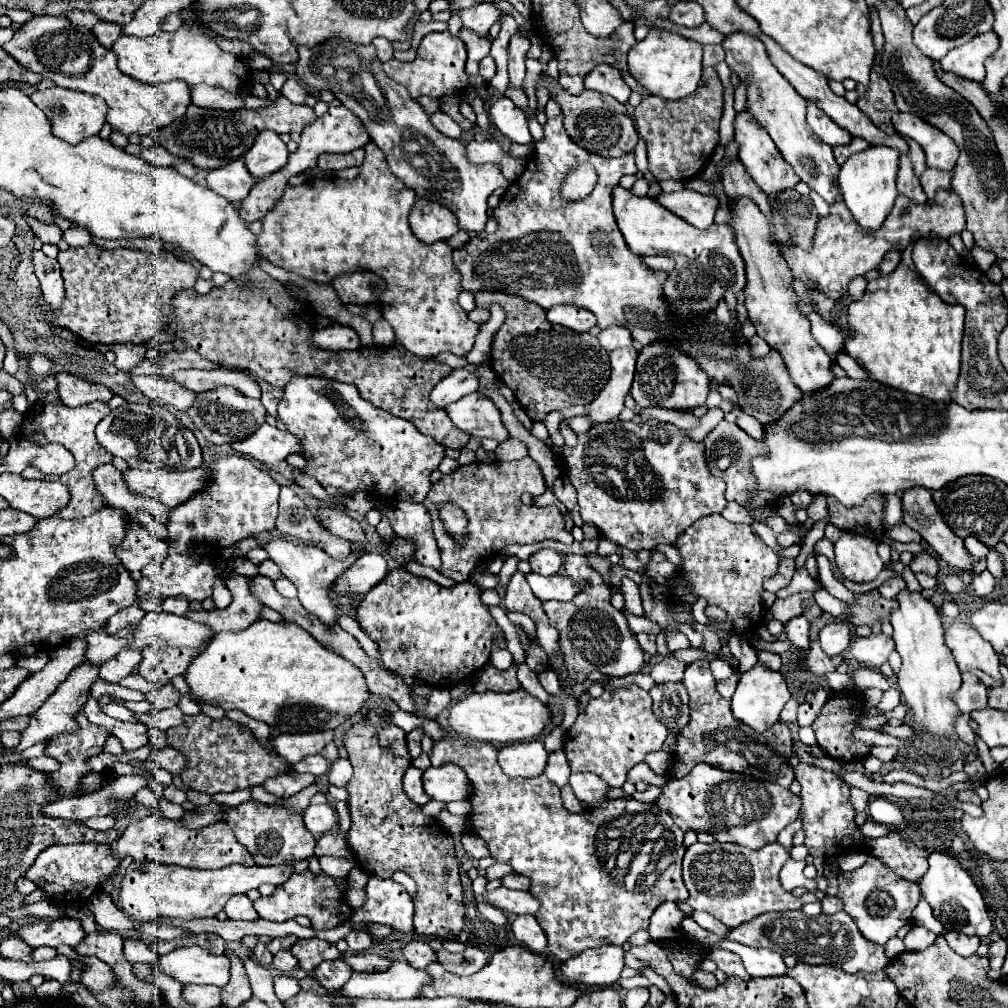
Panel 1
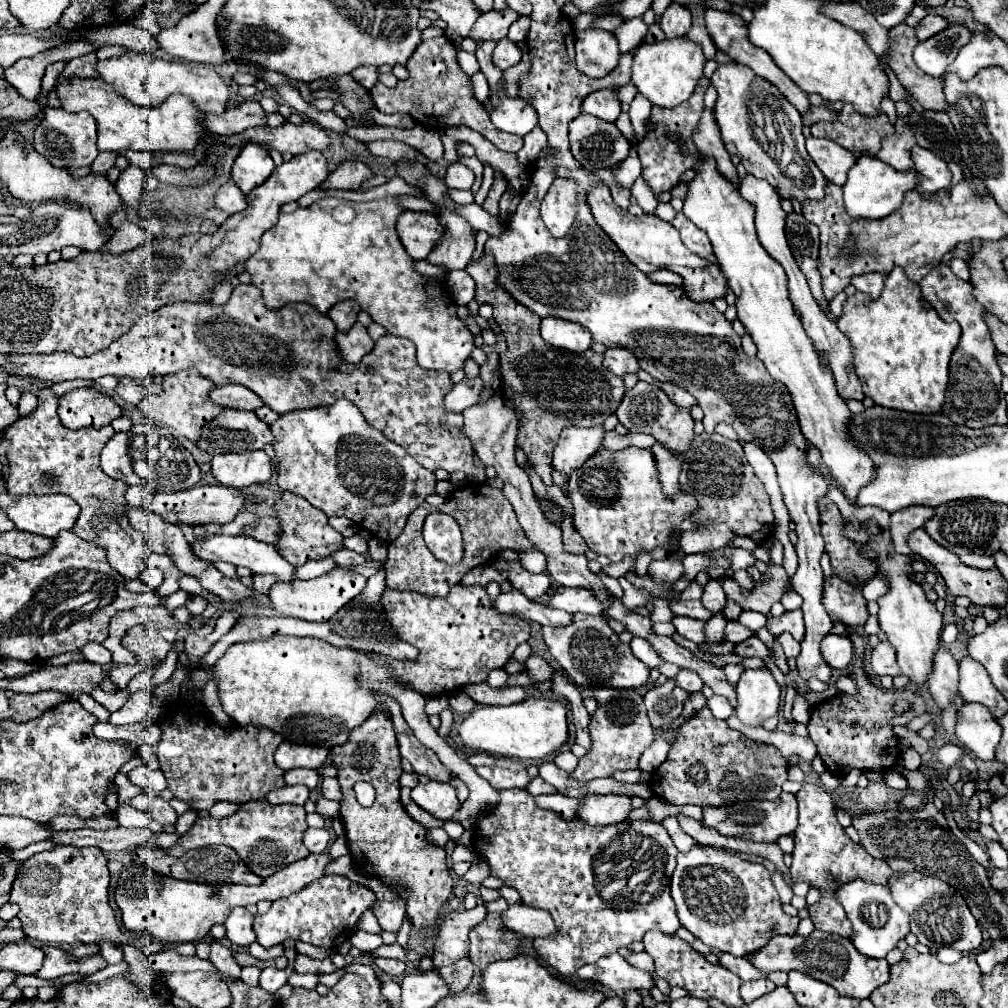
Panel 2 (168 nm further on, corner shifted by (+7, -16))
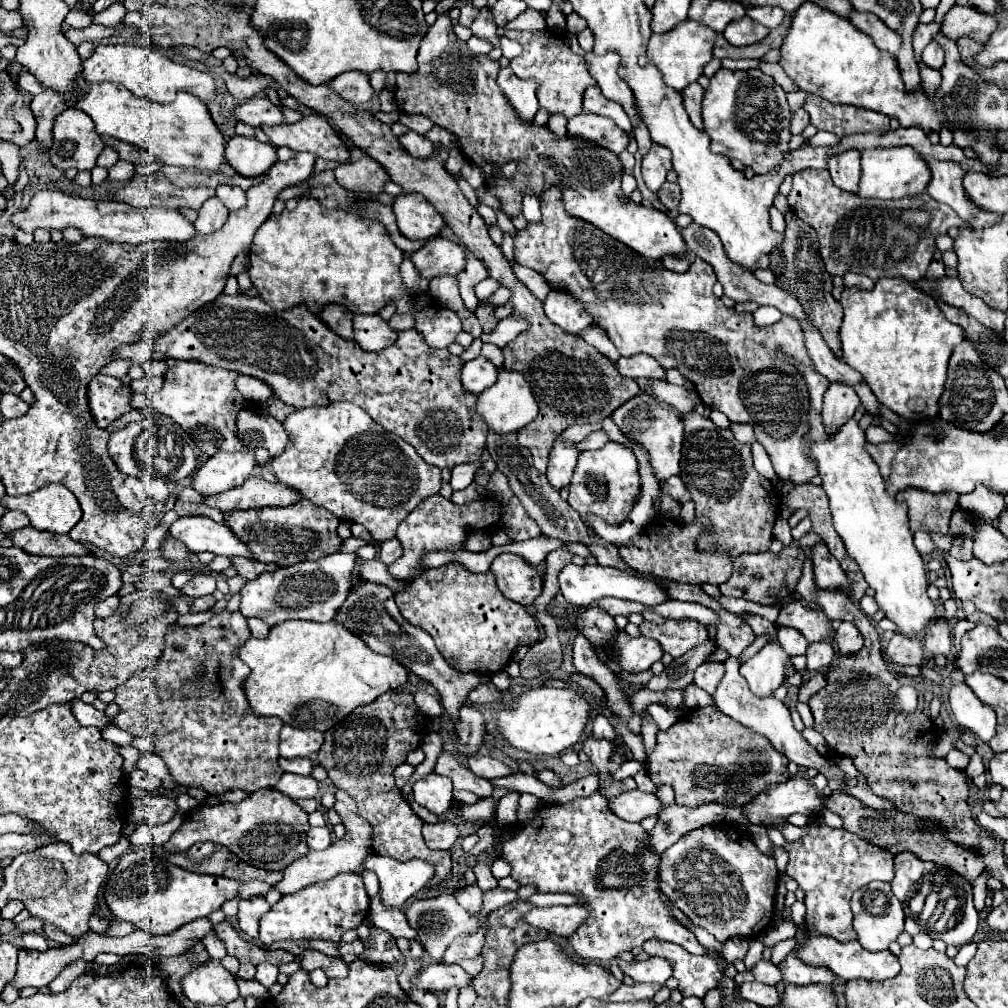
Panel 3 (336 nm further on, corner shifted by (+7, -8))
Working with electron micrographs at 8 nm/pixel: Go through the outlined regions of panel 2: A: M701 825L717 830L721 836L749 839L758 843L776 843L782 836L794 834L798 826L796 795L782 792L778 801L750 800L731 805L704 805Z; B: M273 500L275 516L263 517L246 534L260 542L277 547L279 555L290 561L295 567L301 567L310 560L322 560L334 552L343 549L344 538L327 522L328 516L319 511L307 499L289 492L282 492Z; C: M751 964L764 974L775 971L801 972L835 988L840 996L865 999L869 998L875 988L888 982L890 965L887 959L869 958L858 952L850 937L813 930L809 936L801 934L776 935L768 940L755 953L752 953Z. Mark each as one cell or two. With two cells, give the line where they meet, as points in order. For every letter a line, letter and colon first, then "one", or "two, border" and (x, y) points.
A: one
B: two, border (274, 516), (278, 519), (282, 529), (276, 546)
C: one

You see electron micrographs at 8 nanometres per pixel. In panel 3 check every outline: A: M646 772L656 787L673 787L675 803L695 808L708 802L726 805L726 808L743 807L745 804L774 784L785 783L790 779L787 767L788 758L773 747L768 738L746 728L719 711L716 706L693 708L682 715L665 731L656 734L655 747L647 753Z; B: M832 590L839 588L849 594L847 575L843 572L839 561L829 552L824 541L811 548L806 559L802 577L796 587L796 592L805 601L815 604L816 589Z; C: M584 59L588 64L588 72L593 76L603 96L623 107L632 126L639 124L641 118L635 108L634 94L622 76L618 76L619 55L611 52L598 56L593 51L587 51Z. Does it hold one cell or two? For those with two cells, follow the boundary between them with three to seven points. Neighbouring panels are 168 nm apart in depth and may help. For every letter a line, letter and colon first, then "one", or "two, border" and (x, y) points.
A: one
B: two, border (810, 558), (812, 577), (817, 588)
C: one

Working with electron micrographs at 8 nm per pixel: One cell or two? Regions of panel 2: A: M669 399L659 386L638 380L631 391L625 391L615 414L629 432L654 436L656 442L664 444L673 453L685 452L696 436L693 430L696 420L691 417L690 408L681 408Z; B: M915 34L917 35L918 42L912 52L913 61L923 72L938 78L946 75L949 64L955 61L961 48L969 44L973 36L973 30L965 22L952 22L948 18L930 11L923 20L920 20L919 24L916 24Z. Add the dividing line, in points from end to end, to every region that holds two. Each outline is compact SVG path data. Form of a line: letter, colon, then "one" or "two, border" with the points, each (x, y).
A: one
B: two, border (948, 20), (943, 29), (918, 41)

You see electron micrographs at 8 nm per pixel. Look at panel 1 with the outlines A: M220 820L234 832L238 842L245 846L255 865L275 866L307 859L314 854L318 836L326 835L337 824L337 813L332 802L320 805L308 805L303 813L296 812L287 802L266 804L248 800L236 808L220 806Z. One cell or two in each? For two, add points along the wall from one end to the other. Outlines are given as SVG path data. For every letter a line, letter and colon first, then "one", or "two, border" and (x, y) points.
A: two, border (303, 813), (302, 822), (305, 827), (317, 836)

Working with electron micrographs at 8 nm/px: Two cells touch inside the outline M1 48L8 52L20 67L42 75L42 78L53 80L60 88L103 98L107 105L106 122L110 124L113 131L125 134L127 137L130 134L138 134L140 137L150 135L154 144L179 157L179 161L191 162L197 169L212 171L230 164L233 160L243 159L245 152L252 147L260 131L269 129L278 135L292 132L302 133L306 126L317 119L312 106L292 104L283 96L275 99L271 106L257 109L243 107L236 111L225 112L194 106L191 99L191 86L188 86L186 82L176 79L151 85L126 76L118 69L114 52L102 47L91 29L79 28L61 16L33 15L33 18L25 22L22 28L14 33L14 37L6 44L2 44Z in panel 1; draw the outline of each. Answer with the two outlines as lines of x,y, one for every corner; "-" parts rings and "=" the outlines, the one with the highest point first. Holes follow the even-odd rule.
36,16
22,25
14,37
1,48
20,67
53,80
56,86
99,96
107,105
106,122
113,131
130,136
149,135
153,129
165,128
185,116
192,105
191,86
183,80
158,85
146,84
126,76
117,66
111,49
102,47
91,29
82,29
61,16
=
279,96
271,106
265,108
243,107
229,112
190,105
185,116
181,116
165,128
153,129
149,135
154,144
179,157
179,161
191,162
197,169
212,171
230,164
233,160
243,159
260,131
269,129
278,135
302,133
302,130
316,119
312,106
292,104
287,98

